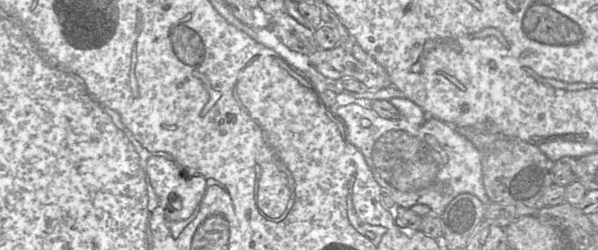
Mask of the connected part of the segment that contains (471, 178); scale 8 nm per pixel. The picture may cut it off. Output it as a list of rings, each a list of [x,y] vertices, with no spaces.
[[[392,98],[389,101],[399,110],[399,119],[382,118],[372,109],[357,104],[339,107],[335,112],[347,128],[348,139],[363,154],[380,187],[418,192],[418,204],[427,205],[436,216],[441,216],[447,205],[463,193],[473,194],[483,204],[489,204],[491,201],[483,184],[481,152],[456,127],[428,114],[410,99]]]

